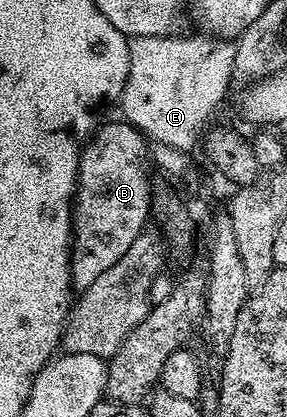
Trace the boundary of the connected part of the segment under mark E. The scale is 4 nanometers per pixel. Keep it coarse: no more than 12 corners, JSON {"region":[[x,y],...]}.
{"region":[[131,37],[126,122],[190,152],[236,44]]}

